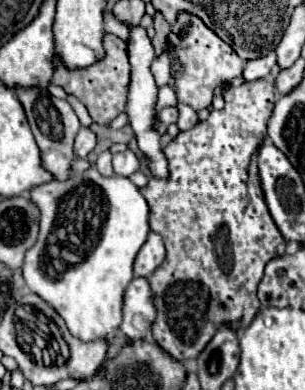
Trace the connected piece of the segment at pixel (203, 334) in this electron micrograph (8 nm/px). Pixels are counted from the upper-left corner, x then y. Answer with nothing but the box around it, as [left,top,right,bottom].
[139,79,285,363]

